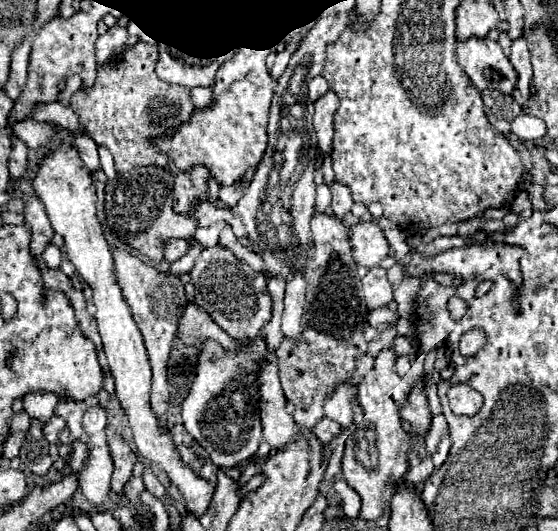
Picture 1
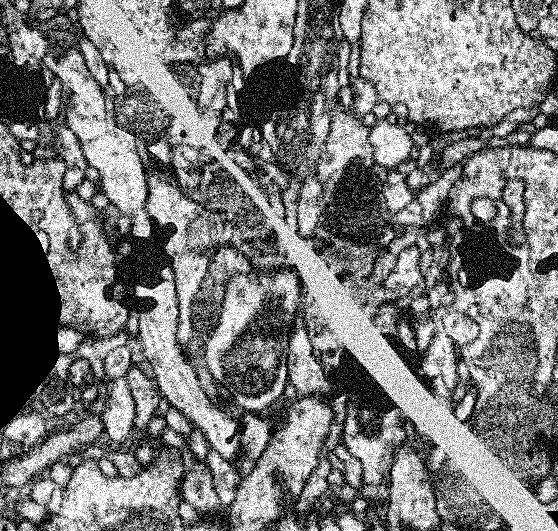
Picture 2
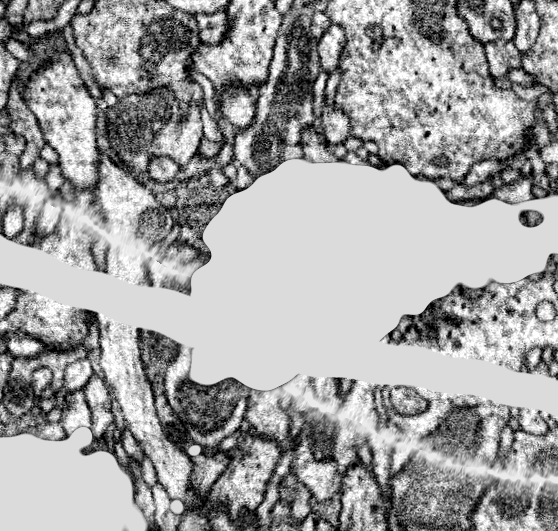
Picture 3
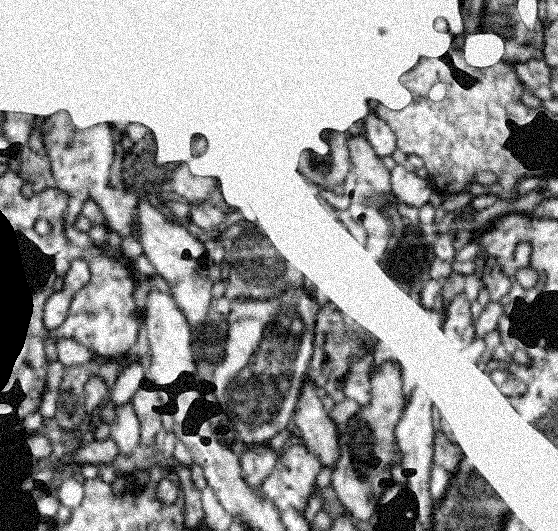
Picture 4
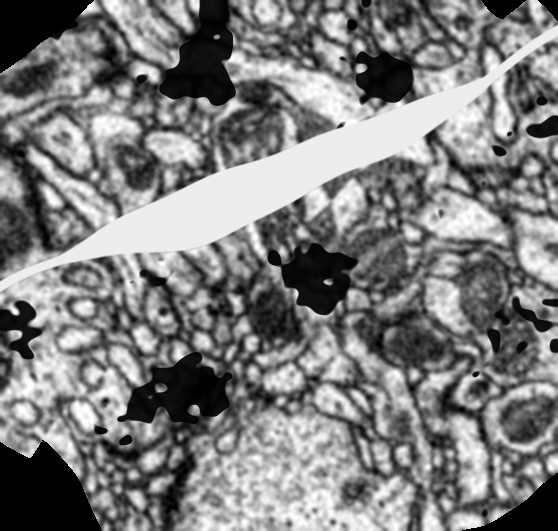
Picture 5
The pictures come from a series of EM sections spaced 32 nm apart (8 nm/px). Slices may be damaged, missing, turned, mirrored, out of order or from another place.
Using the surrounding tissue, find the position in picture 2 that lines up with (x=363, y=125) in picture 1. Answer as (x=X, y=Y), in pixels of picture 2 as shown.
(x=390, y=26)

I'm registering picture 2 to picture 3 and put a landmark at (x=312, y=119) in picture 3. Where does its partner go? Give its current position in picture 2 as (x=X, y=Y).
(x=338, y=85)

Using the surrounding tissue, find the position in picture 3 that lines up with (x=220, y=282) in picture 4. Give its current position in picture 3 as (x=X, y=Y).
(x=169, y=234)

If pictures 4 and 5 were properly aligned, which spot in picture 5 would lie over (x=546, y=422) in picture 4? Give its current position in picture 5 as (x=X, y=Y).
(x=24, y=254)

